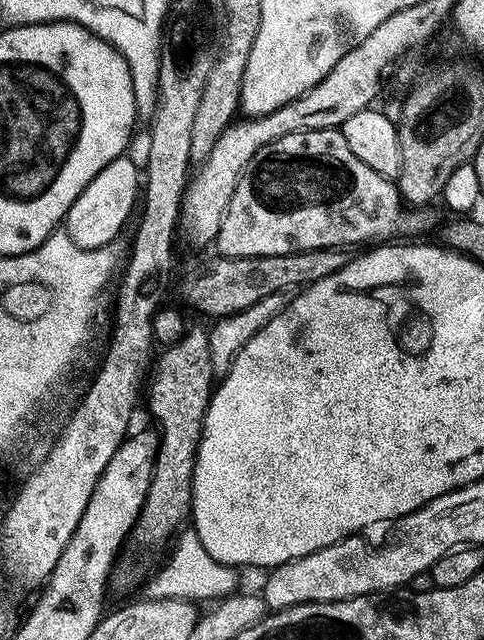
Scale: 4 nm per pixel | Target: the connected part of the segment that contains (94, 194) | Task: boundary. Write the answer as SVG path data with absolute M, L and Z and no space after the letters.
M123 155L112 159L108 167L104 167L80 191L76 203L68 211L64 222L64 231L76 243L85 249L99 249L111 244L114 236L126 225L130 212L135 212L136 202L140 197L140 169L132 164L129 156Z

